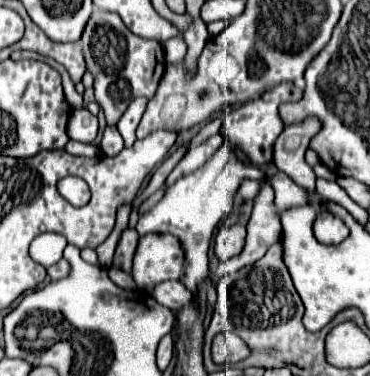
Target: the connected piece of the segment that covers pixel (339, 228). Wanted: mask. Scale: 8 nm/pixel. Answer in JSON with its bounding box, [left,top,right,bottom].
[315,213,349,245]

